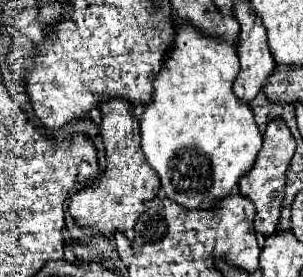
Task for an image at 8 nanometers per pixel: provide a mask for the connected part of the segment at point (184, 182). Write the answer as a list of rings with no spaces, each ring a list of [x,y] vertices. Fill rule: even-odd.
[[[174,19],[174,27],[176,27],[176,35],[174,35],[174,41],[172,41],[172,47],[162,63],[162,71],[156,75],[154,79],[154,91],[152,91],[152,99],[150,103],[144,105],[144,111],[142,111],[142,119],[140,119],[140,137],[142,137],[142,151],[150,163],[150,167],[160,175],[160,181],[162,181],[162,189],[164,189],[164,195],[176,203],[180,203],[182,207],[188,207],[188,209],[210,209],[214,207],[214,203],[218,203],[220,199],[224,199],[226,195],[234,193],[236,191],[236,185],[238,185],[238,179],[242,175],[246,175],[246,171],[250,171],[250,167],[254,165],[256,161],[256,155],[262,147],[262,131],[258,129],[256,121],[254,121],[254,113],[250,109],[250,105],[246,105],[244,101],[240,101],[234,91],[232,91],[232,83],[240,71],[240,63],[238,63],[238,53],[234,49],[232,43],[224,41],[224,39],[218,39],[218,37],[212,37],[212,35],[206,35],[206,33],[200,33],[196,31],[196,27],[192,27],[190,23],[182,21],[182,19]]]

